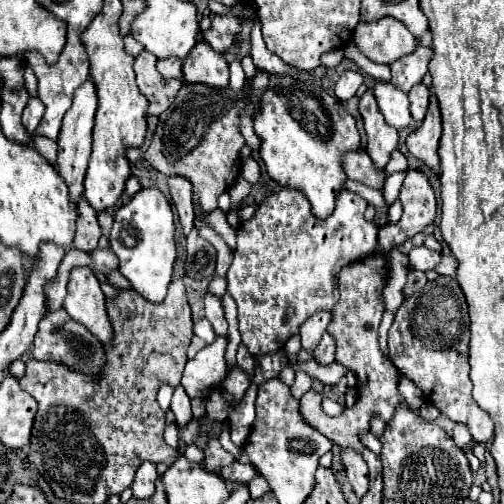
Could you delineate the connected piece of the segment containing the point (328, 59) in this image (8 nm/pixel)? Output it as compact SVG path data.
M334 49L334 51L324 53L320 61L322 61L322 65L324 65L324 67L332 69L332 67L336 67L336 65L342 61L342 57L344 57L344 51L342 51L342 49Z

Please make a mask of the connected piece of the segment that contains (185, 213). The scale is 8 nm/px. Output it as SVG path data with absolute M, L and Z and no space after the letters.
M170 177L168 179L168 187L170 187L170 195L172 195L172 203L176 205L184 235L190 233L190 229L194 227L194 211L192 211L192 185L188 179L184 177Z

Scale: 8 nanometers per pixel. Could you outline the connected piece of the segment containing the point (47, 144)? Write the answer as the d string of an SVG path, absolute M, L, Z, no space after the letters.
M36 135L34 137L34 149L50 163L50 165L56 165L56 157L58 157L58 143L52 141L52 139L46 139L42 135Z

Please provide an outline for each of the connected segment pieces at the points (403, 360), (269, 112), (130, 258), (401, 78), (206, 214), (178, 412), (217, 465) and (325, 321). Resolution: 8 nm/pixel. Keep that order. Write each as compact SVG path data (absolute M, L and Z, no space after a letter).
M438 277L426 283L418 295L404 299L388 331L388 357L398 369L402 369L404 377L416 383L428 403L452 421L466 423L476 441L488 443L494 437L494 423L472 399L468 321L468 303L458 281L454 277Z
M270 75L270 85L268 85L266 93L262 95L262 111L254 117L254 131L262 139L260 157L266 165L268 175L284 187L300 189L308 197L308 201L312 205L312 213L316 217L320 217L320 219L330 217L336 207L336 195L344 189L344 183L348 181L346 171L342 167L342 157L350 151L362 149L356 121L350 113L346 113L342 103L336 97L332 97L330 93L326 93L322 83L314 81L312 77Z
M156 187L138 191L114 215L114 225L108 239L110 239L110 249L120 259L120 273L132 283L134 291L138 291L142 297L146 297L152 303L164 301L168 293L172 267L176 259L174 233L176 233L176 225L174 225L172 205L166 199L166 195Z
M416 45L416 49L400 59L396 59L390 69L392 69L392 83L394 87L402 89L404 93L410 91L416 83L422 81L422 77L428 73L428 61L432 57L432 47Z
M194 201L194 211L196 211L196 217L202 225L214 229L226 243L230 249L236 247L236 229L228 223L226 219L226 213L222 209L214 209L214 211L204 211L198 201Z
M182 385L176 387L170 409L174 411L174 415L176 415L176 423L178 423L180 427L186 427L186 425L192 421L194 415L192 415L192 407L190 407L190 397L186 395L186 391L184 391Z
M214 421L212 423L212 429L210 429L210 435L208 435L208 445L204 449L206 453L206 459L204 459L204 467L212 473L218 473L222 471L224 467L228 467L230 463L234 463L234 455L224 451L224 447L220 445L218 441L218 433L220 433L220 427L222 427L222 421Z
M320 311L320 313L314 313L302 327L300 327L300 339L301 345L306 351L314 351L314 347L320 342L320 337L324 335L326 327L330 325L330 311Z

